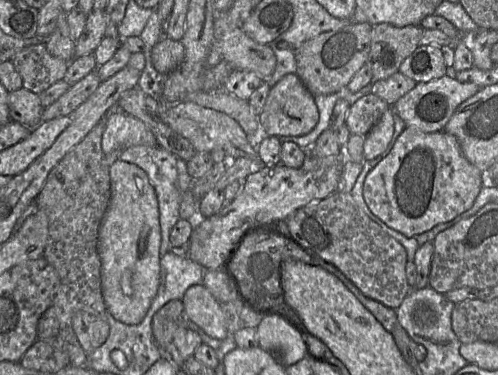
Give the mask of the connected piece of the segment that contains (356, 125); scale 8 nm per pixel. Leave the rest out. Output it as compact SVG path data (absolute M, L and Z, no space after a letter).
M370 92L349 106L346 126L351 134L366 136L389 108L387 102Z

